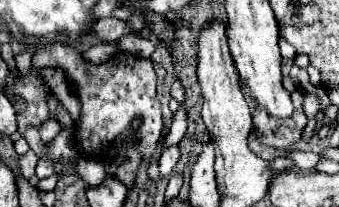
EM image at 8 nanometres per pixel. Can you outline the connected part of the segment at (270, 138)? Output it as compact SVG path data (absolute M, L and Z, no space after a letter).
M300 89L292 91L292 101L294 101L294 117L292 119L274 119L266 111L262 111L260 105L256 105L254 117L252 117L252 127L254 127L254 133L260 143L288 151L290 147L294 147L300 141L302 129L308 123L308 117L302 111L304 93L300 93Z

